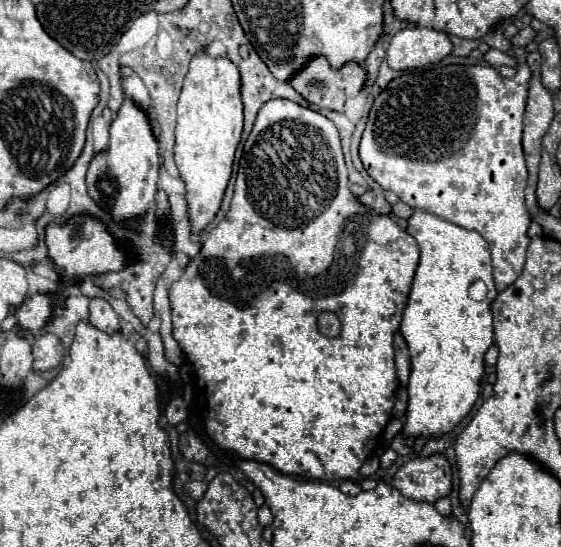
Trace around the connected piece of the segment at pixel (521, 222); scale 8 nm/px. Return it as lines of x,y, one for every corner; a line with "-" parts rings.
526,63
520,65
518,73
510,79
502,79
502,75
490,65
438,65
402,75
390,81
374,99
360,141
360,159
364,169
382,189
394,191
400,201
414,209
428,211
464,229
474,229
488,241
498,291
504,291
518,279
530,245
530,215
524,205
528,171
522,151
522,119
530,77
532,71

